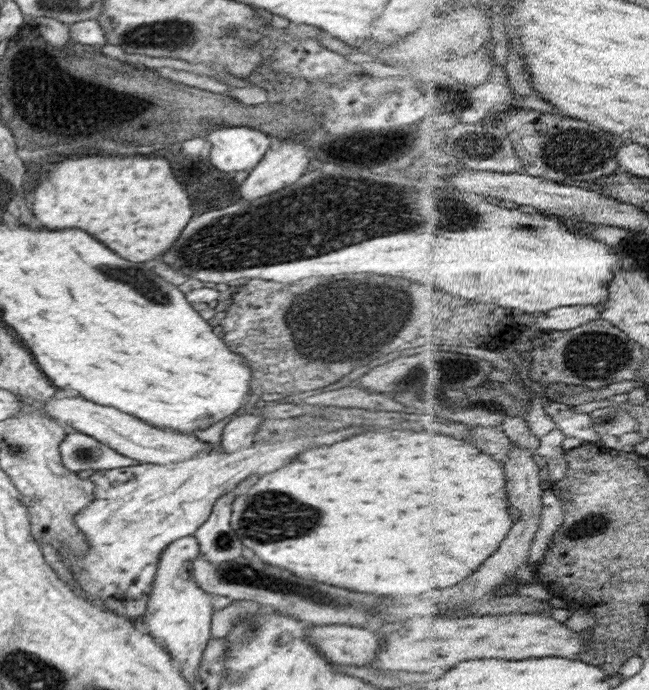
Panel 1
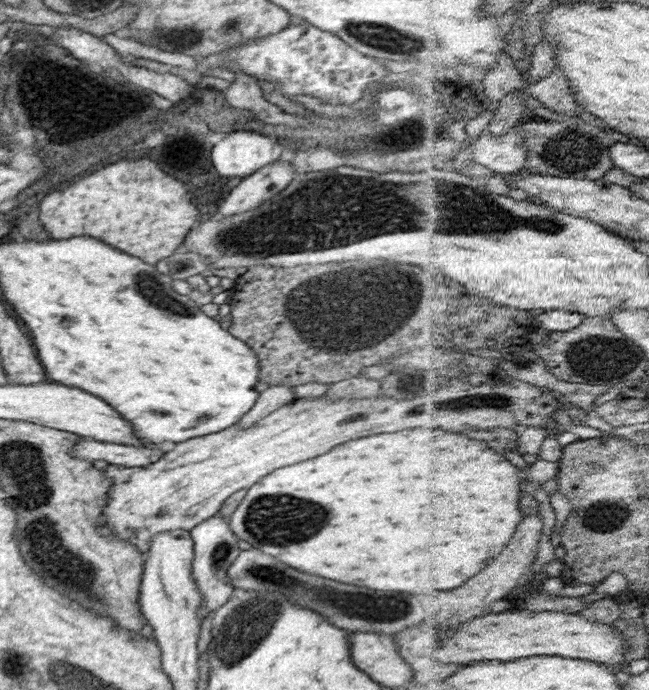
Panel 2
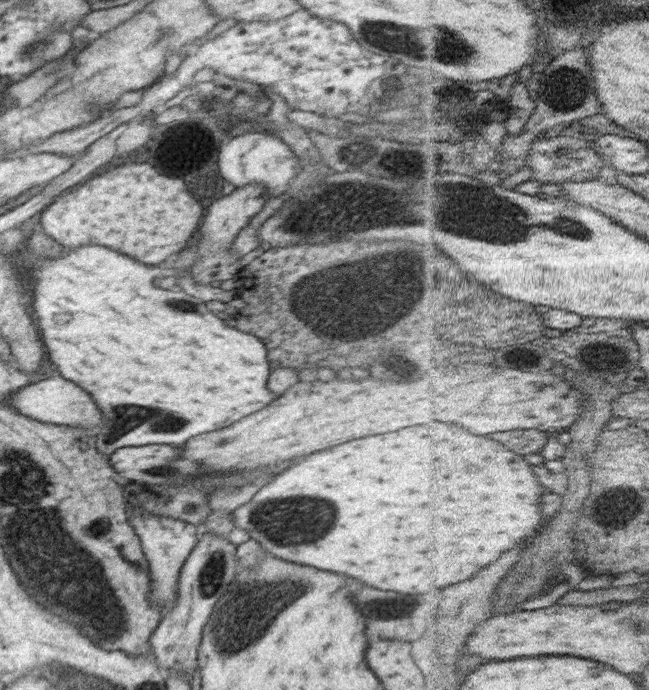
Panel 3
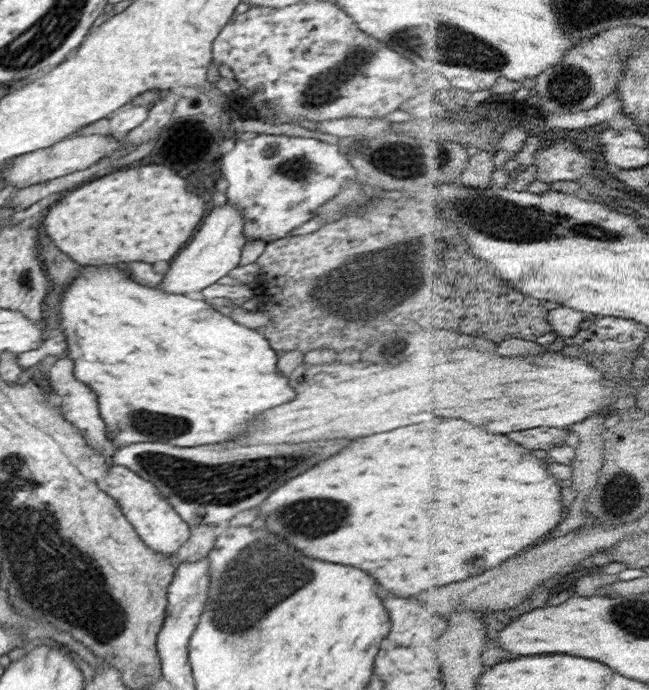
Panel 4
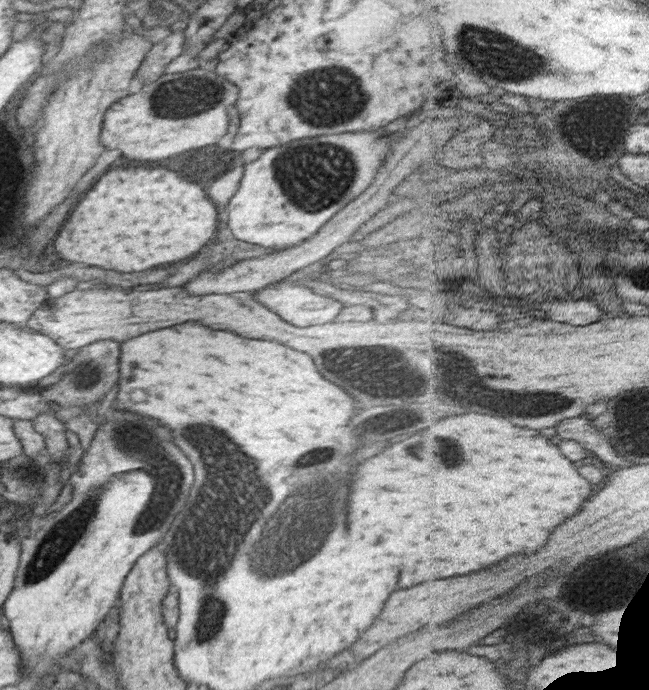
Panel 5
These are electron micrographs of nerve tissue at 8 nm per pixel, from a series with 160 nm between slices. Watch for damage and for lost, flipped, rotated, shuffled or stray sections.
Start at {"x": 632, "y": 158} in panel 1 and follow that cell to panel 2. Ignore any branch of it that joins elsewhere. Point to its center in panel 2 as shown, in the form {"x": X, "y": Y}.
{"x": 639, "y": 162}

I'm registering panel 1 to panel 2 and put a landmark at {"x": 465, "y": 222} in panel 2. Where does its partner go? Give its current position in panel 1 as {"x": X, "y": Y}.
{"x": 465, "y": 222}

